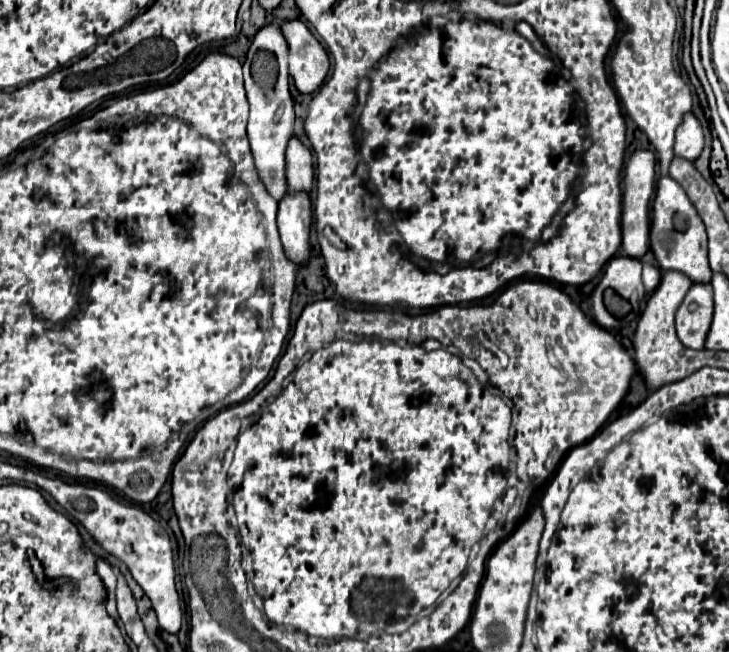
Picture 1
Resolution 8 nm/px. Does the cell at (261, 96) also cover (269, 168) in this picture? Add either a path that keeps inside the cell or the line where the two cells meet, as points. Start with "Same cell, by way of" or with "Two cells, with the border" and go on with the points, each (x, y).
Same cell, by way of (257, 132)

